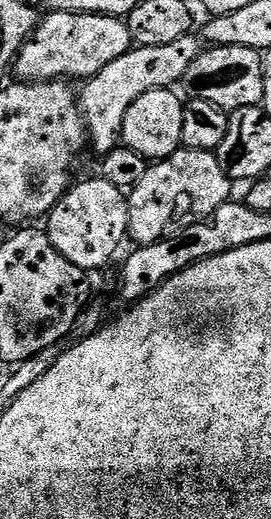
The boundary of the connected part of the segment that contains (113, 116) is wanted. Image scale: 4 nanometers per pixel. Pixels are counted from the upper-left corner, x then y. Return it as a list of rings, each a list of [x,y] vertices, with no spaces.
[[[190,34],[175,38],[175,42],[167,42],[167,46],[134,46],[127,54],[123,54],[123,58],[115,58],[115,62],[103,66],[99,74],[84,81],[82,88],[85,89],[79,92],[79,107],[81,115],[85,117],[88,143],[97,154],[118,147],[127,110],[139,98],[143,98],[143,94],[180,85],[191,62],[195,62],[195,58],[199,58],[203,51],[202,41],[198,37],[197,41],[195,37],[196,35]]]

